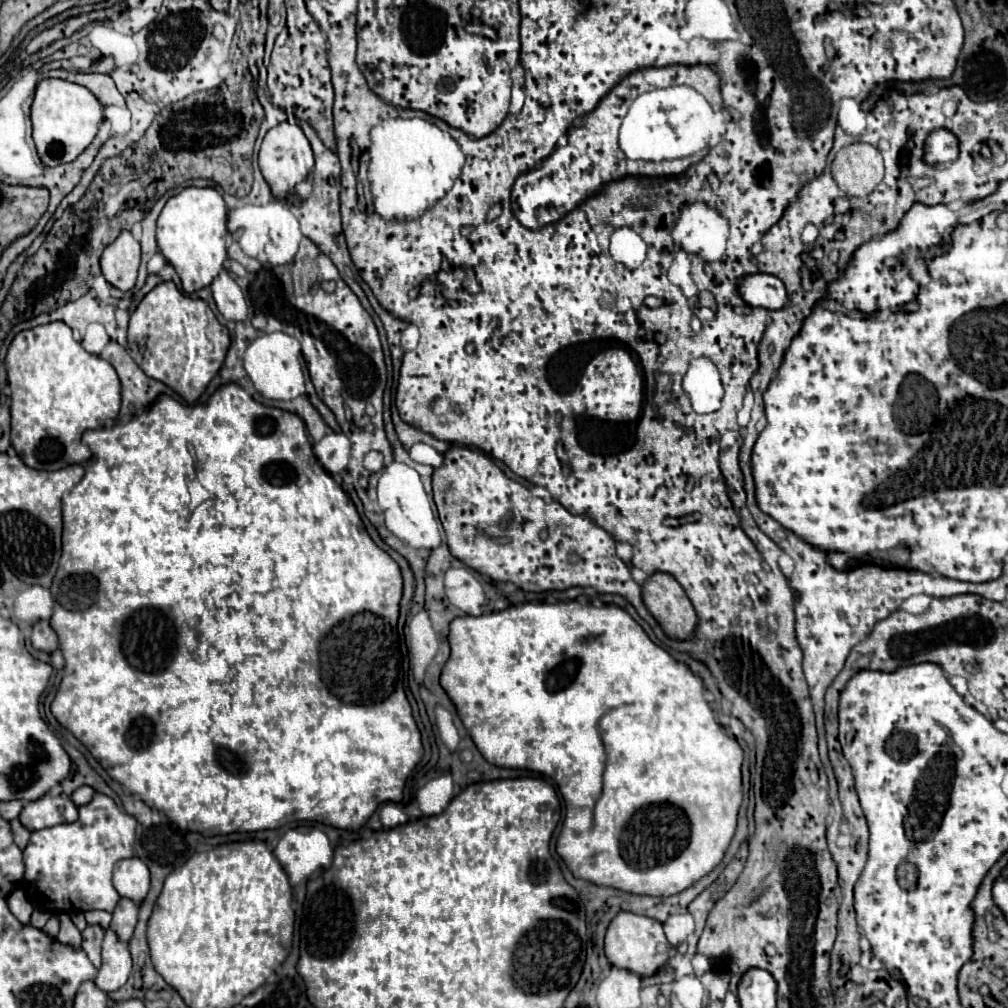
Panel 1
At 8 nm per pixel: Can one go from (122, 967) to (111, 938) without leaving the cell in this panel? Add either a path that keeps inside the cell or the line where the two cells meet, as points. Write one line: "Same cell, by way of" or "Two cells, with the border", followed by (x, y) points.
Same cell, by way of (117, 959)

